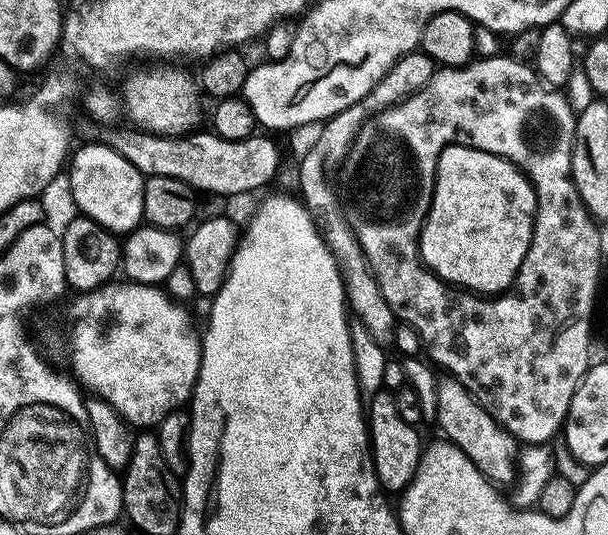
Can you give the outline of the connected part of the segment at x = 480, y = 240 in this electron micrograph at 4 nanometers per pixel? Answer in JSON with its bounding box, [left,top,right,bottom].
[418,144,536,297]

